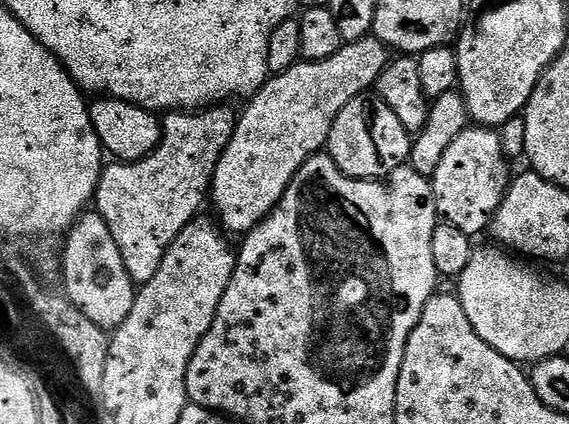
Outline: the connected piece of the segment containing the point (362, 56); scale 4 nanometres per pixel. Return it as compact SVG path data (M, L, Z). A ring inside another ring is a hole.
M374 36L357 42L346 42L341 45L334 56L317 62L299 61L286 72L269 77L261 90L252 95L248 106L237 117L234 136L230 144L222 152L212 177L210 206L216 209L220 217L219 225L229 235L243 236L249 234L263 218L282 200L286 188L290 188L290 180L306 164L312 155L321 153L328 145L328 137L334 128L334 120L350 100L367 95L375 87L378 76L388 67L390 51Z

